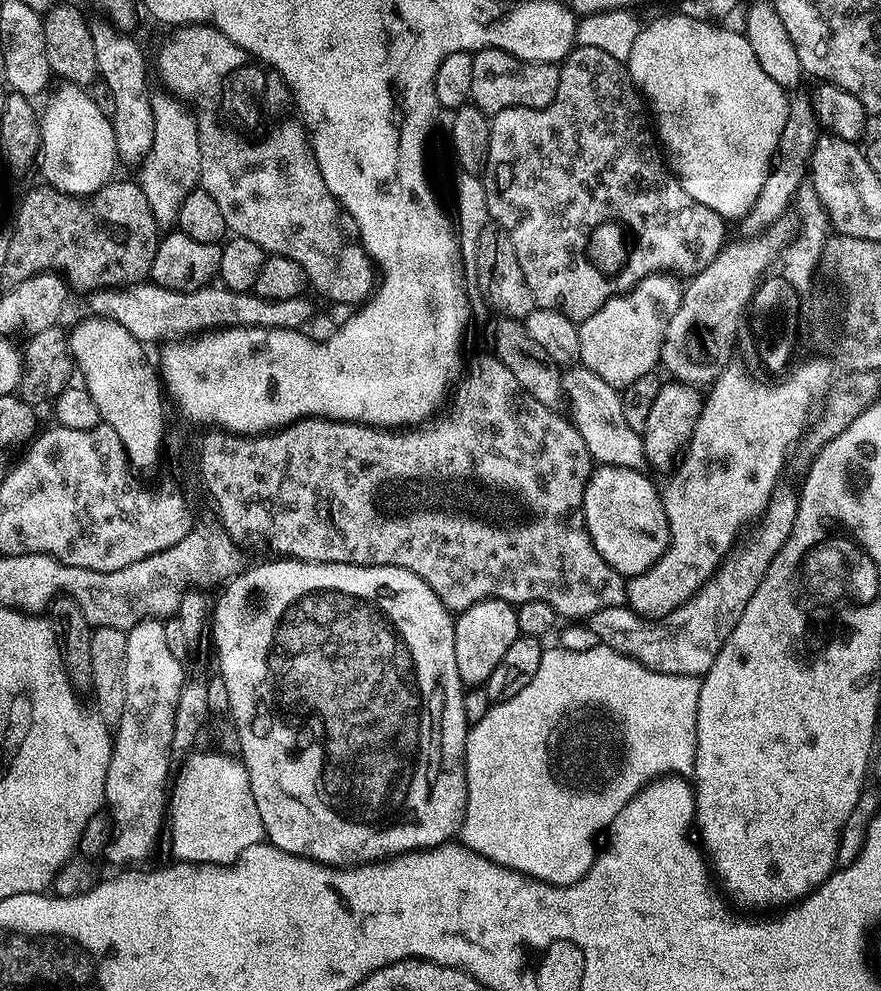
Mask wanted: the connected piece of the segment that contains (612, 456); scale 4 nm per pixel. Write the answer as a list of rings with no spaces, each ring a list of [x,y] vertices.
[[[572,366],[561,375],[564,387],[563,399],[568,400],[567,411],[573,426],[582,434],[586,450],[590,450],[597,465],[610,468],[629,468],[635,472],[644,472],[648,468],[648,459],[644,453],[644,437],[639,432],[630,430],[626,417],[622,415],[620,392],[611,388],[598,374],[583,366]]]

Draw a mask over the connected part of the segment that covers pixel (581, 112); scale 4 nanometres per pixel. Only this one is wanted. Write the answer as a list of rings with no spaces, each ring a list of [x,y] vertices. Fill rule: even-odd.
[[[576,46],[564,57],[559,70],[558,94],[550,106],[507,108],[491,117],[492,133],[482,169],[482,191],[491,223],[504,227],[501,229],[510,238],[514,254],[518,254],[518,266],[522,266],[536,306],[558,310],[566,318],[579,322],[590,318],[594,310],[625,286],[638,283],[652,272],[671,270],[691,278],[706,270],[726,244],[726,221],[714,214],[714,210],[694,202],[672,175],[649,127],[641,89],[632,83],[621,61],[610,58],[604,50],[594,50],[594,46]],[[613,222],[636,235],[636,264],[625,263],[618,274],[604,272],[592,264],[588,255],[592,232]]]

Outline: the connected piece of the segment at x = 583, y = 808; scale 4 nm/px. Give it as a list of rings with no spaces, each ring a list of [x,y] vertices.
[[[559,646],[545,647],[538,674],[530,681],[530,686],[514,698],[493,703],[487,714],[468,729],[468,741],[464,747],[464,773],[468,783],[468,797],[464,821],[458,833],[458,840],[464,848],[477,857],[508,869],[512,873],[539,881],[542,884],[563,886],[581,880],[596,861],[598,844],[596,835],[603,833],[616,815],[628,802],[639,795],[641,789],[648,787],[657,778],[675,774],[684,778],[696,767],[696,723],[698,722],[698,694],[701,677],[675,676],[651,672],[637,660],[618,654],[612,648],[603,646],[594,650],[566,650]]]

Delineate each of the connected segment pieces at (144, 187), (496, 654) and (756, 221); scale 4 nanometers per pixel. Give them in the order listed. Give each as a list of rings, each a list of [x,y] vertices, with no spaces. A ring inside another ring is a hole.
[[[155,93],[152,96],[154,112],[154,138],[146,158],[139,165],[138,183],[142,194],[146,194],[146,202],[150,202],[150,210],[157,224],[172,226],[176,224],[180,204],[198,187],[202,154],[198,150],[200,126],[192,117],[189,105],[184,105],[175,95]]]
[[[483,600],[455,617],[454,662],[458,662],[460,681],[465,686],[487,685],[490,674],[506,655],[506,649],[518,639],[516,608],[504,600]]]
[[[805,93],[796,97],[793,95],[788,102],[786,124],[783,126],[782,138],[772,158],[766,182],[762,182],[762,190],[758,193],[754,206],[750,206],[750,210],[739,221],[741,237],[756,238],[781,223],[779,220],[783,218],[784,211],[788,212],[793,207],[796,191],[807,177],[813,146],[819,135],[820,127],[813,112],[811,99]]]

